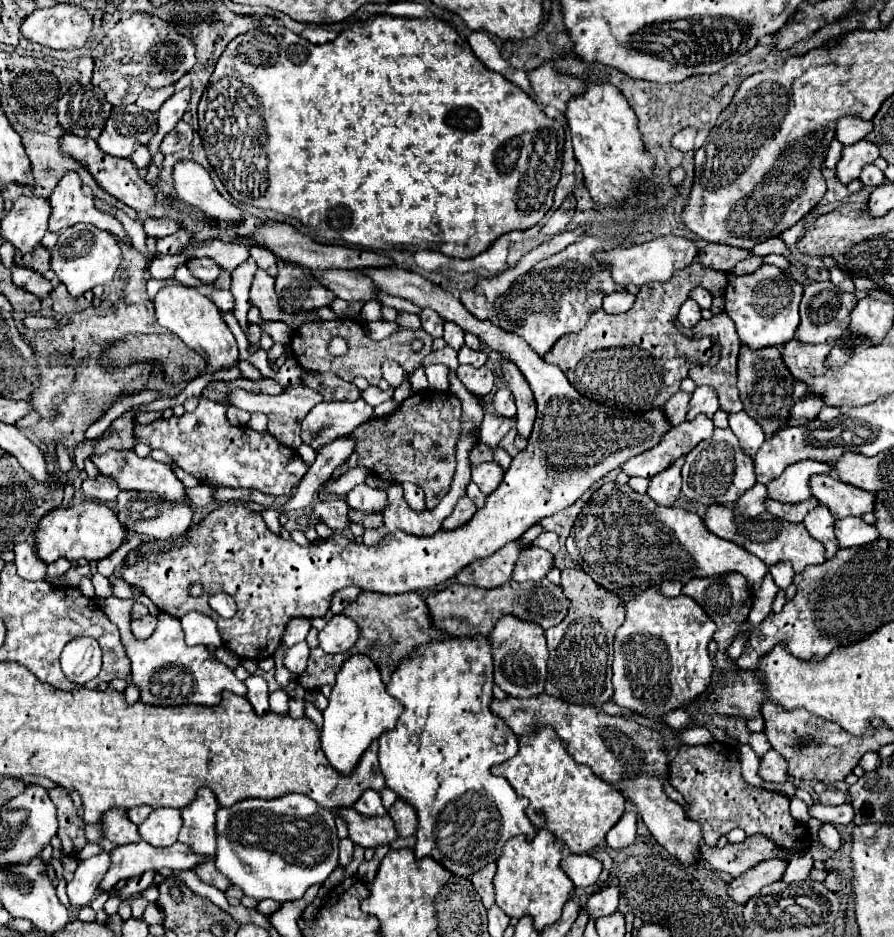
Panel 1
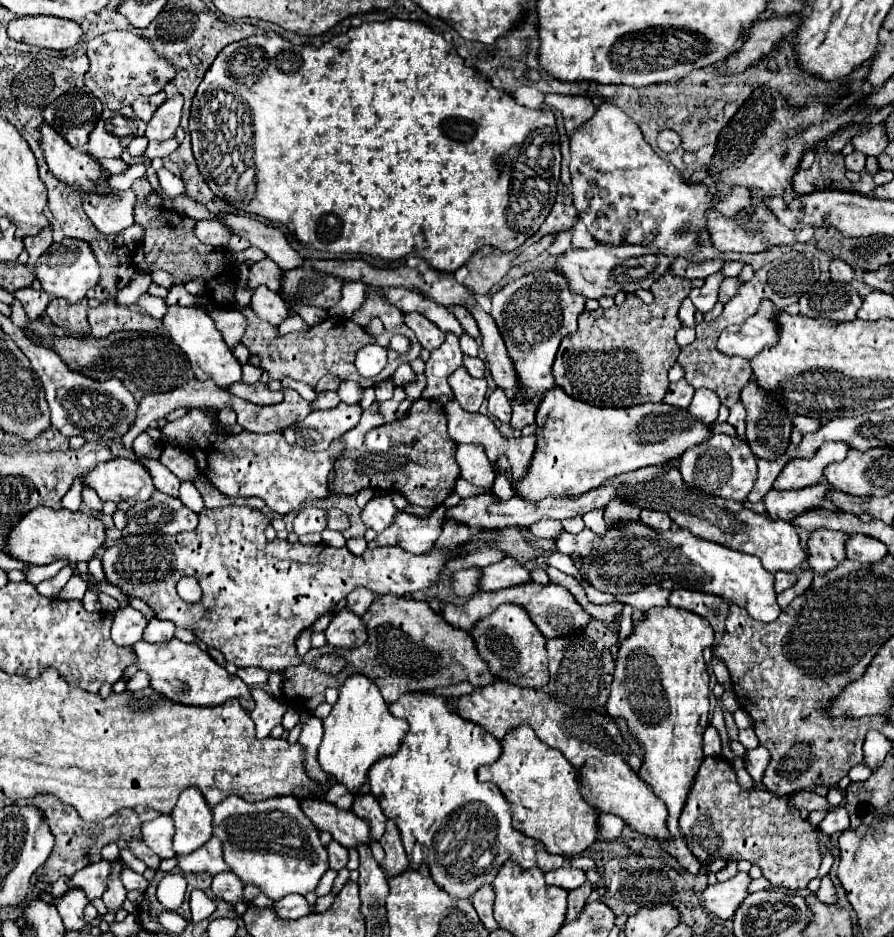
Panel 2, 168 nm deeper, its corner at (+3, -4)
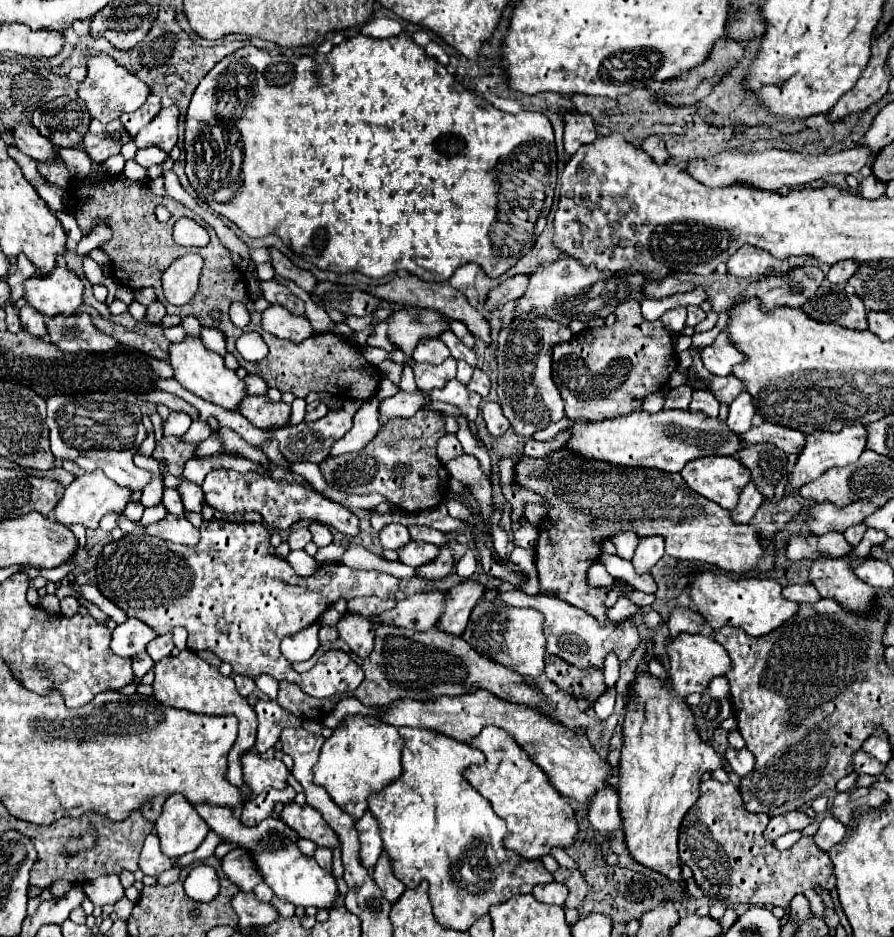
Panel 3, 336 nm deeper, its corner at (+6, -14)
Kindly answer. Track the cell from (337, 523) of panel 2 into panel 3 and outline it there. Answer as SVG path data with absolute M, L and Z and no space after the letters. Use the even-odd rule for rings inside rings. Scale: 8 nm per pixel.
M312 522L308 528L310 528L310 532L312 532L312 542L314 542L318 548L322 548L322 546L326 546L326 544L332 542L332 532L330 532L328 526L322 526L322 524L318 524L318 522Z

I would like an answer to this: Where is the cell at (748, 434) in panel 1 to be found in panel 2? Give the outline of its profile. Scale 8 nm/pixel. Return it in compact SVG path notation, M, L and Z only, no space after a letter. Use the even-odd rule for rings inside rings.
M741 400L737 404L731 406L731 414L729 414L729 420L727 420L731 426L735 426L735 430L739 432L741 438L745 438L745 408L741 404Z

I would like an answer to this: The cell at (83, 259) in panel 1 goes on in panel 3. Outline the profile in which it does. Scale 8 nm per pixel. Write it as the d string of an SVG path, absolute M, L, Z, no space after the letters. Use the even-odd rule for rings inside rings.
M54 266L50 274L36 274L26 282L26 298L42 314L74 314L82 306L84 284L68 266Z

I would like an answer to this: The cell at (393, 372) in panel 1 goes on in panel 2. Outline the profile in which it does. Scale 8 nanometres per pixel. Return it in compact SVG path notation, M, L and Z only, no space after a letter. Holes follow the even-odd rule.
M385 380L385 382L377 384L377 386L375 386L375 394L377 394L377 400L379 400L379 402L385 402L385 400L389 400L389 398L393 396L393 388L395 388L393 380Z

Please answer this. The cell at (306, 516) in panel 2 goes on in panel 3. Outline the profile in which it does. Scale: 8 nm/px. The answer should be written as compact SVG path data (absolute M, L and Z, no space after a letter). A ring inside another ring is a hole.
M300 526L300 528L294 528L288 536L288 544L290 544L290 550L302 550L308 542L310 542L310 530L306 526Z

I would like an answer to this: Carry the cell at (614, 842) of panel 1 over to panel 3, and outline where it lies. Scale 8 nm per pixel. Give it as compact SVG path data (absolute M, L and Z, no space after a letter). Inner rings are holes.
M616 786L600 790L588 808L588 820L596 832L602 836L610 836L622 830L622 816L618 808L618 792Z

